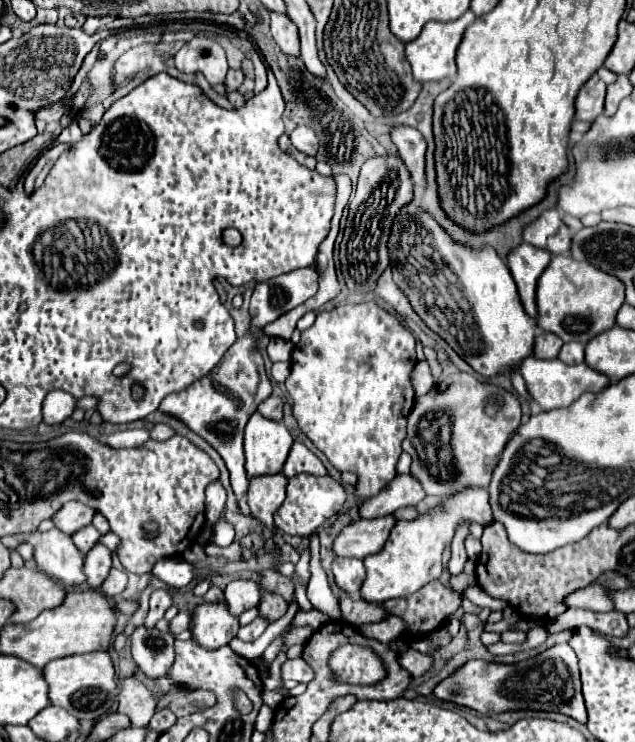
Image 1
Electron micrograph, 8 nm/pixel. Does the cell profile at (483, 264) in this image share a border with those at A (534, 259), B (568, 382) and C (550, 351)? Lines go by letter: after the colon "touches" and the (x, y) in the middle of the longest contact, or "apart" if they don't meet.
A: touches (517, 291)
B: touches (523, 359)
C: touches (533, 341)

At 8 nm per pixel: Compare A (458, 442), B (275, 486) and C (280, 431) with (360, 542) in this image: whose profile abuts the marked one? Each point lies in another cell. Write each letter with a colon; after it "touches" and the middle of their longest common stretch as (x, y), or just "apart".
A: apart
B: apart
C: apart

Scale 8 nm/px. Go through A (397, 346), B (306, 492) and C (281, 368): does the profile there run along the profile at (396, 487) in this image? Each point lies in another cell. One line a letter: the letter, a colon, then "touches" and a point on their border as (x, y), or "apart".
A: touches (380, 491)
B: apart
C: apart

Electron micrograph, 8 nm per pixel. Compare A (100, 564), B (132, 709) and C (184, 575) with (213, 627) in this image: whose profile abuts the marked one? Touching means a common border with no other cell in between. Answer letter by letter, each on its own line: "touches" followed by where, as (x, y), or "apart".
A: apart
B: apart
C: apart

